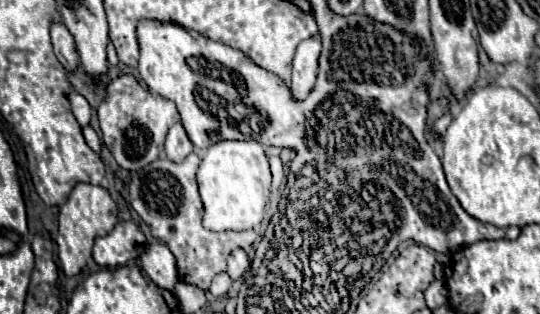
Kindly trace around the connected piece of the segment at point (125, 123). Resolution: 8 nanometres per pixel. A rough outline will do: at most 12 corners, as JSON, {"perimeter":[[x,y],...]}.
{"perimeter":[[132,74],[98,106],[104,144],[124,170],[162,154],[176,104]]}

